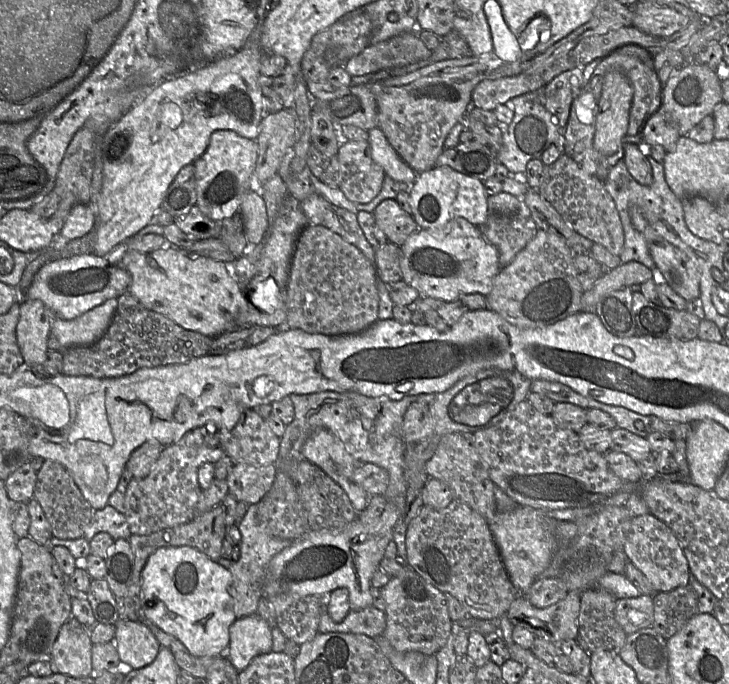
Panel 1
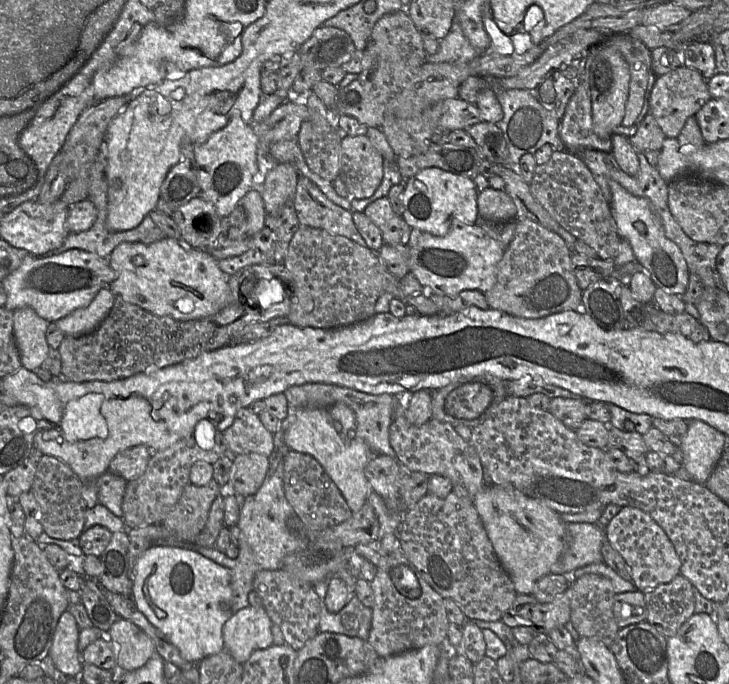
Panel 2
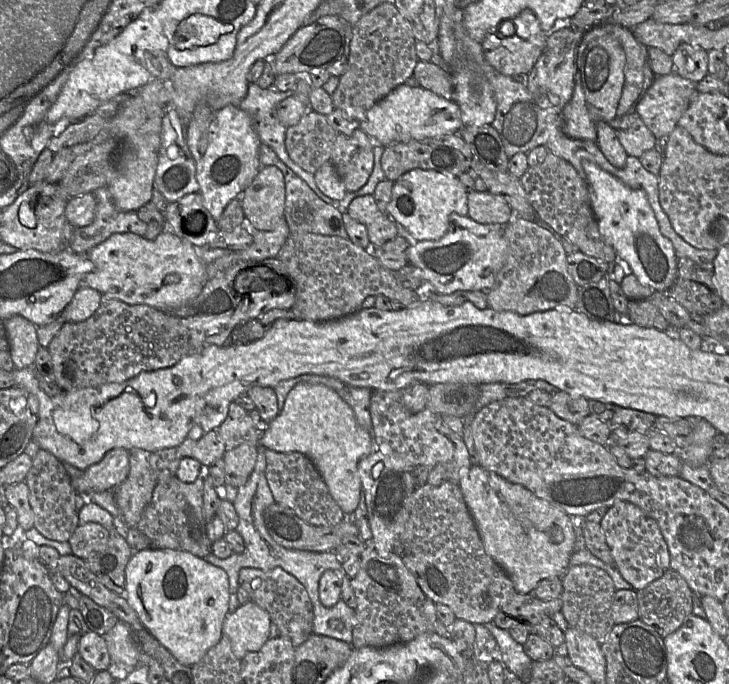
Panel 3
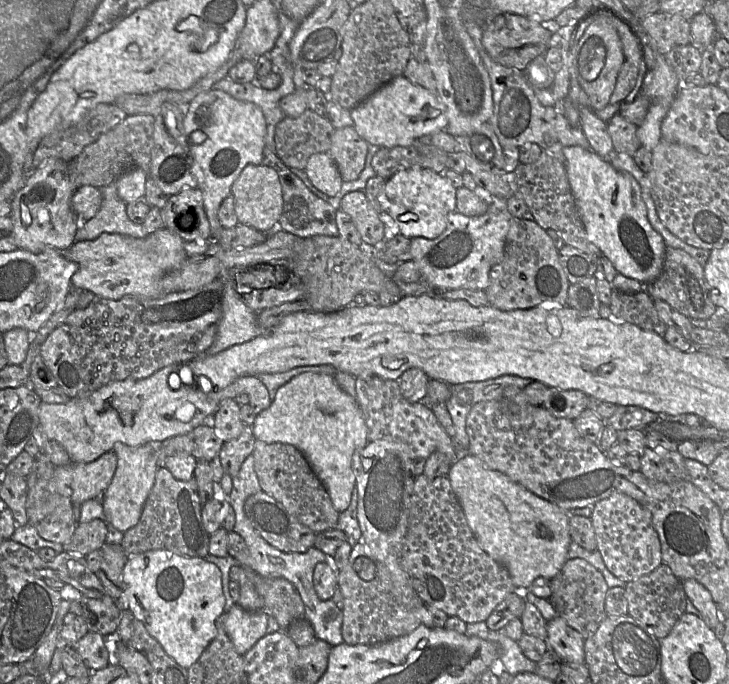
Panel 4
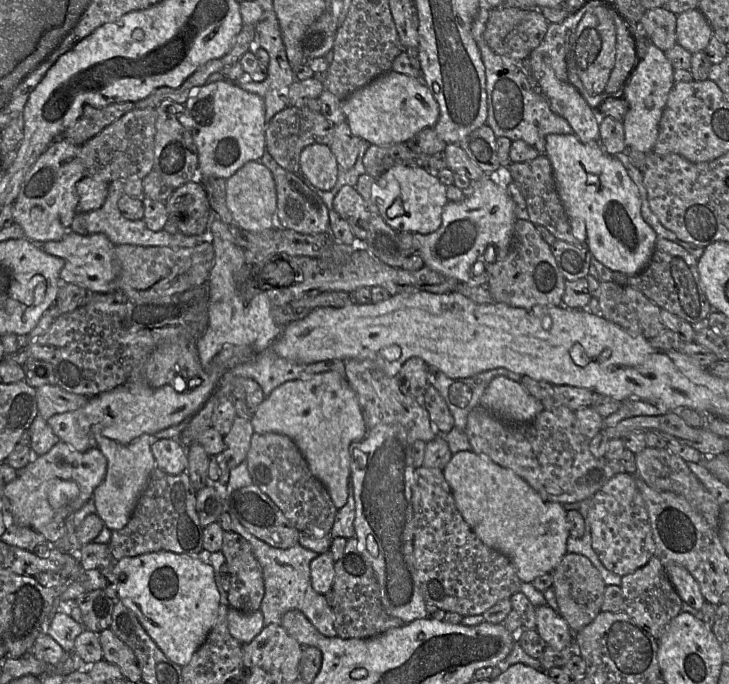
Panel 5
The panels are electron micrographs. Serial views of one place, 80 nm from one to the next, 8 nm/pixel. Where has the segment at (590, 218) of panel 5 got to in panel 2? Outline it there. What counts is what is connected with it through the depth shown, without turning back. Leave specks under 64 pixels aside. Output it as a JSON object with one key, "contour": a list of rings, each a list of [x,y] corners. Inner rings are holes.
{"contour":[[[609,180],[609,187],[611,211],[621,239],[628,240],[636,261],[644,267],[656,287],[682,296],[688,287],[690,271],[679,247],[665,236],[661,220],[651,202],[632,195],[614,180]]]}

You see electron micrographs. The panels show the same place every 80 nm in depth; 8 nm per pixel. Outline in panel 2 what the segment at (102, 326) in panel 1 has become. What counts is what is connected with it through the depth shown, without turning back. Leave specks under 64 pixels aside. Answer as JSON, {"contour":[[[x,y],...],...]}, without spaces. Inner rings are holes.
{"contour":[[[109,287],[102,288],[91,301],[91,303],[84,308],[79,308],[69,315],[57,320],[55,323],[65,335],[83,335],[96,329],[101,322],[107,317],[111,311],[116,295]]]}

